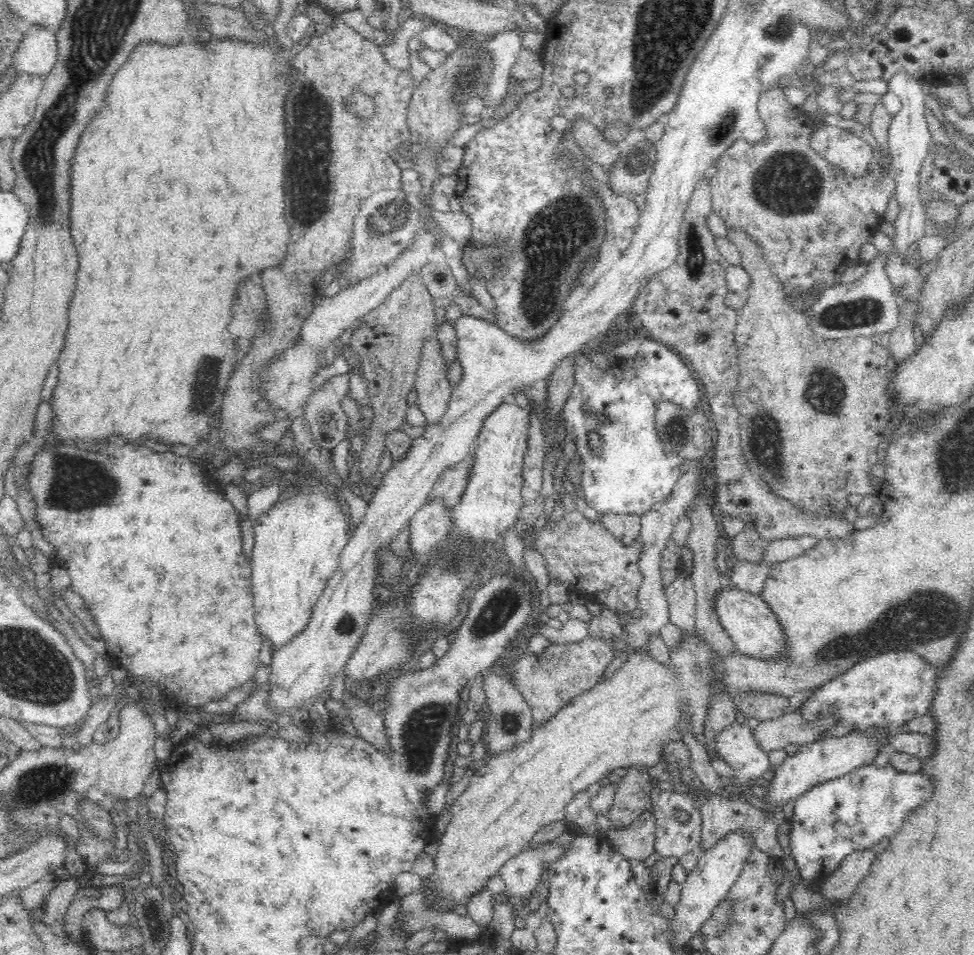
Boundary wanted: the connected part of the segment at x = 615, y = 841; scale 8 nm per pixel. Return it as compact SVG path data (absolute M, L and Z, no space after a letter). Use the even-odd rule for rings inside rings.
M645 811L630 827L611 828L603 836L616 852L627 859L646 860L655 850L656 818Z

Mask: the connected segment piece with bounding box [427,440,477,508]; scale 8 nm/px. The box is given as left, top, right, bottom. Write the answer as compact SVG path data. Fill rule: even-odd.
M476 440L471 444L471 453L466 460L460 464L448 468L442 472L432 488L427 501L432 499L442 499L446 503L446 507L452 508L456 503L460 502L468 480L470 480L470 471L474 467L474 452L476 452Z

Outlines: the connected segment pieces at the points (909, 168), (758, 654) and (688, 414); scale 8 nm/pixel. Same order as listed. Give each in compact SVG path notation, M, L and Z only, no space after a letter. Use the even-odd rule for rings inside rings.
M903 71L892 76L888 81L889 90L900 97L901 109L891 117L888 128L888 142L890 150L890 161L895 172L894 182L896 183L896 201L900 206L900 213L893 225L896 236L892 238L894 249L902 257L906 256L916 246L917 240L926 236L926 224L928 218L924 205L920 203L919 172L923 160L928 156L929 147L932 144L928 123L924 117L927 107L924 106L926 95L920 87L920 80L905 74Z
M731 583L720 588L716 594L716 611L720 624L734 641L737 650L758 660L778 660L786 654L786 633L782 632L782 625L778 616L772 612L761 594L752 594L745 590L734 588Z
M660 401L655 412L655 427L664 450L685 458L686 464L690 460L694 460L694 458L695 460L706 461L711 457L714 443L714 429L712 421L708 417L707 409L688 410L682 407L682 405L670 401ZM696 428L704 428L703 442L698 442L698 444L694 444Z

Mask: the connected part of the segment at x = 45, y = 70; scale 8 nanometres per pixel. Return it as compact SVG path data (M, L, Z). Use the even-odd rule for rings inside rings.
M26 25L24 38L20 40L12 66L20 73L48 76L58 62L58 41L55 32L40 25Z

